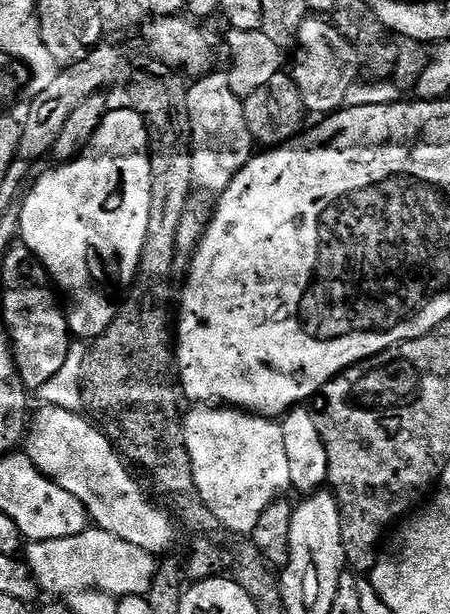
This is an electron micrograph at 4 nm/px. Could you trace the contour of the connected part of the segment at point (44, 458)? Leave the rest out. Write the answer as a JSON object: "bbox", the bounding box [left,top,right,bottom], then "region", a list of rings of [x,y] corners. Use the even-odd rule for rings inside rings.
{"bbox":[25,404,177,555],"region":[[[40,404],[38,408],[36,413],[34,410],[25,434],[27,458],[50,481],[55,481],[62,489],[69,491],[69,495],[76,497],[86,507],[88,518],[98,528],[109,531],[109,535],[117,535],[117,539],[125,539],[125,543],[133,543],[133,547],[141,547],[141,551],[149,551],[156,555],[169,552],[175,545],[175,529],[177,530],[172,514],[162,504],[154,500],[151,502],[143,494],[142,487],[135,482],[136,474],[129,468],[128,462],[115,452],[115,446],[101,432],[99,426],[75,409],[62,409],[44,404]]]}

